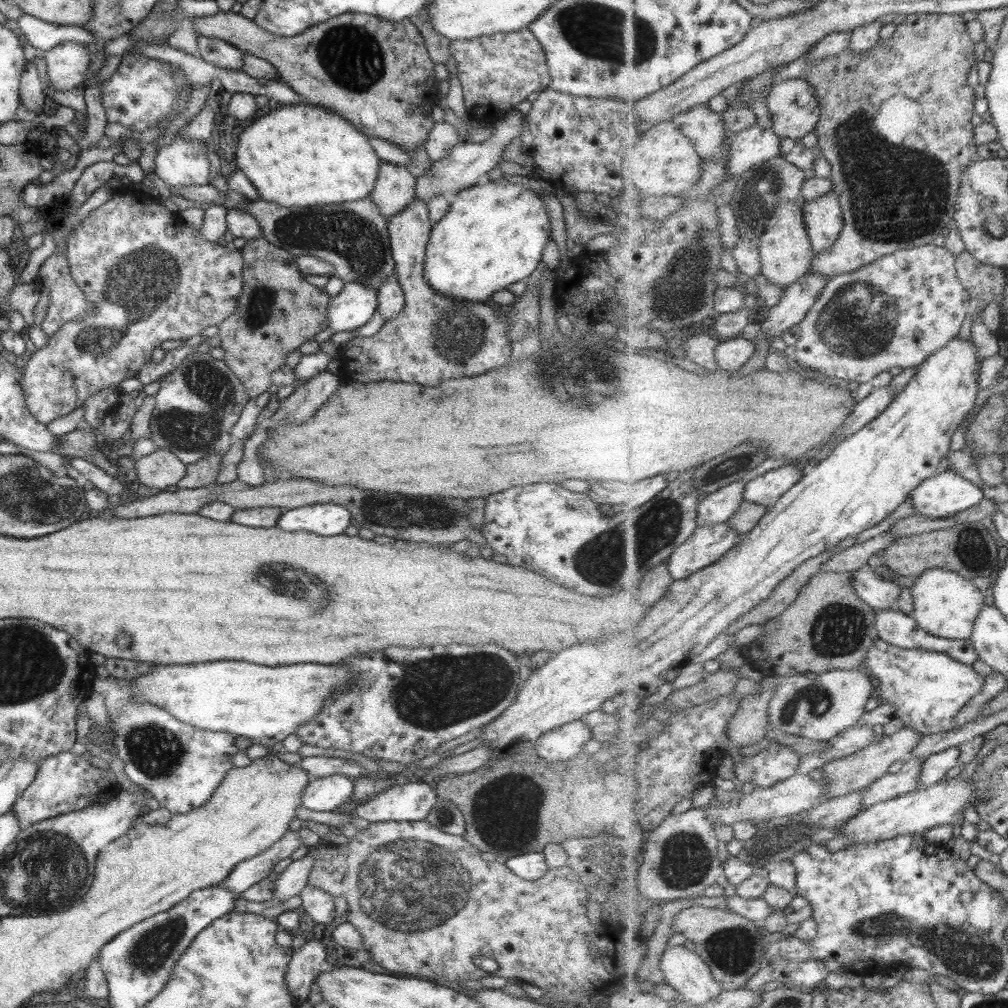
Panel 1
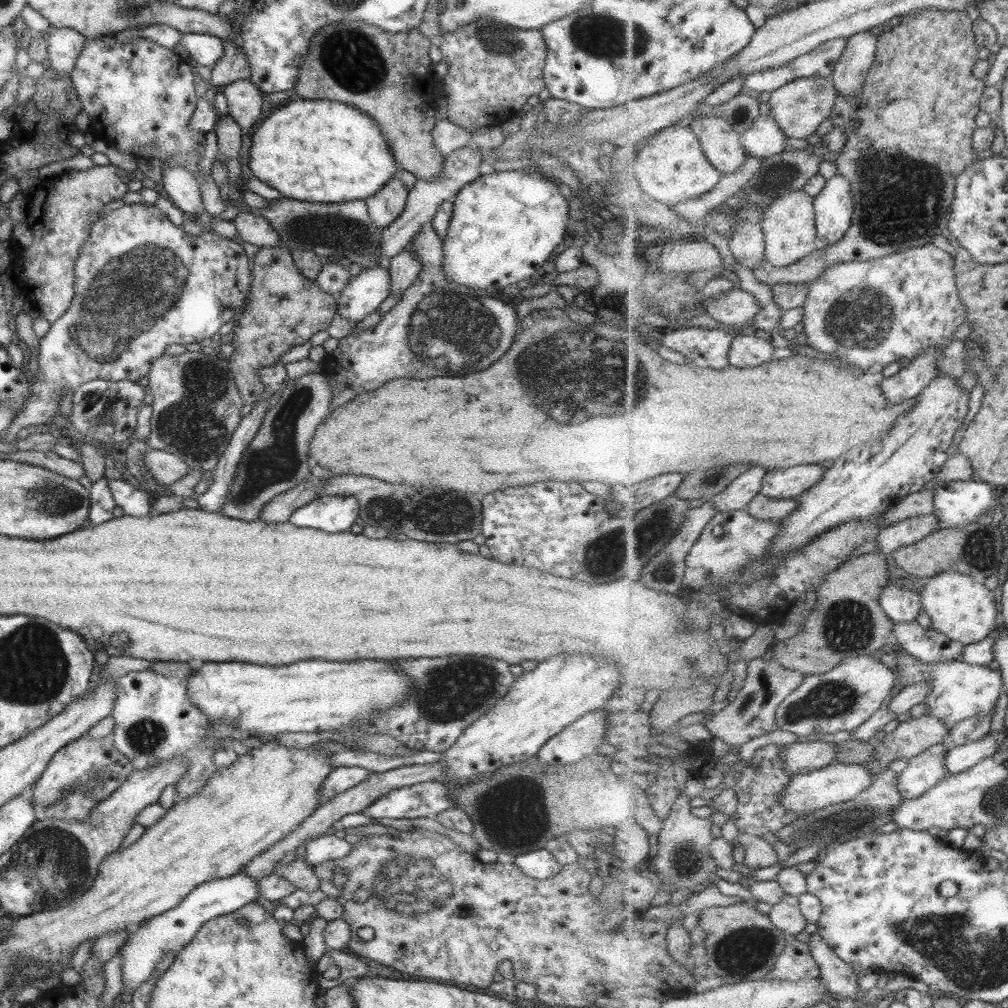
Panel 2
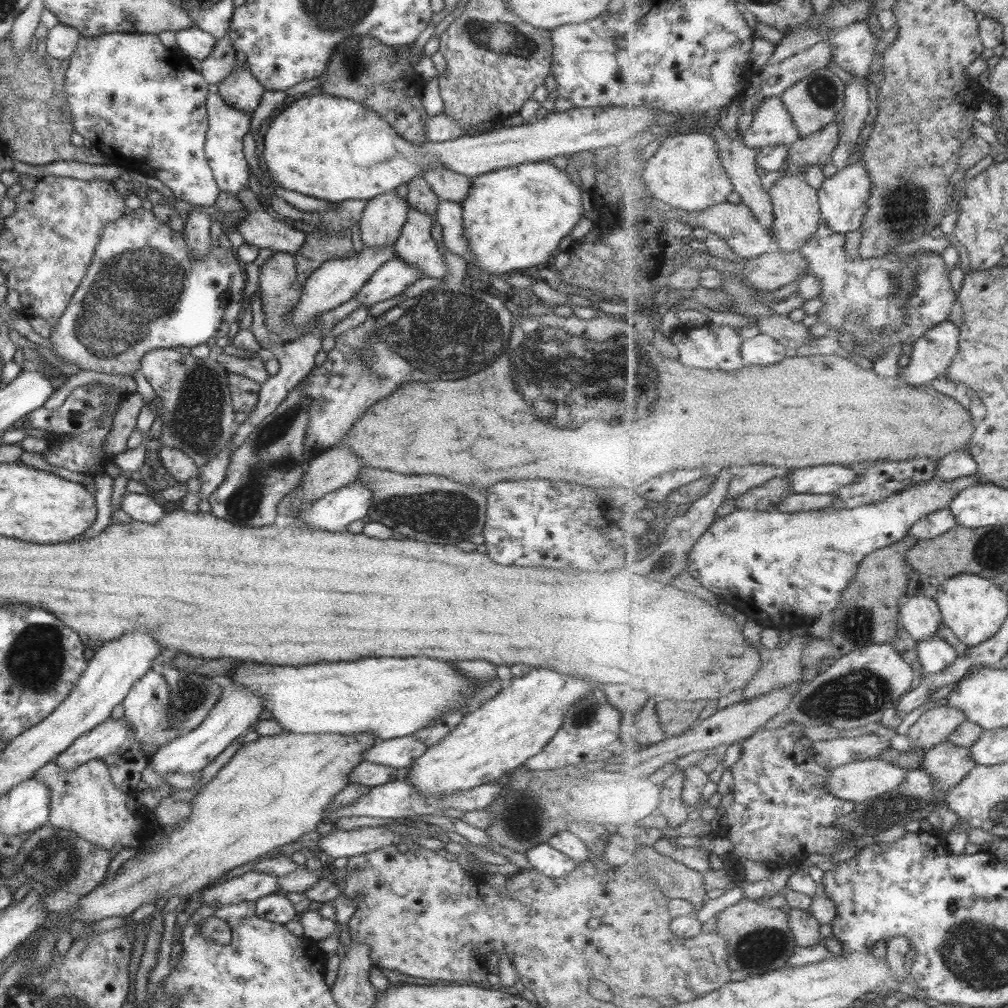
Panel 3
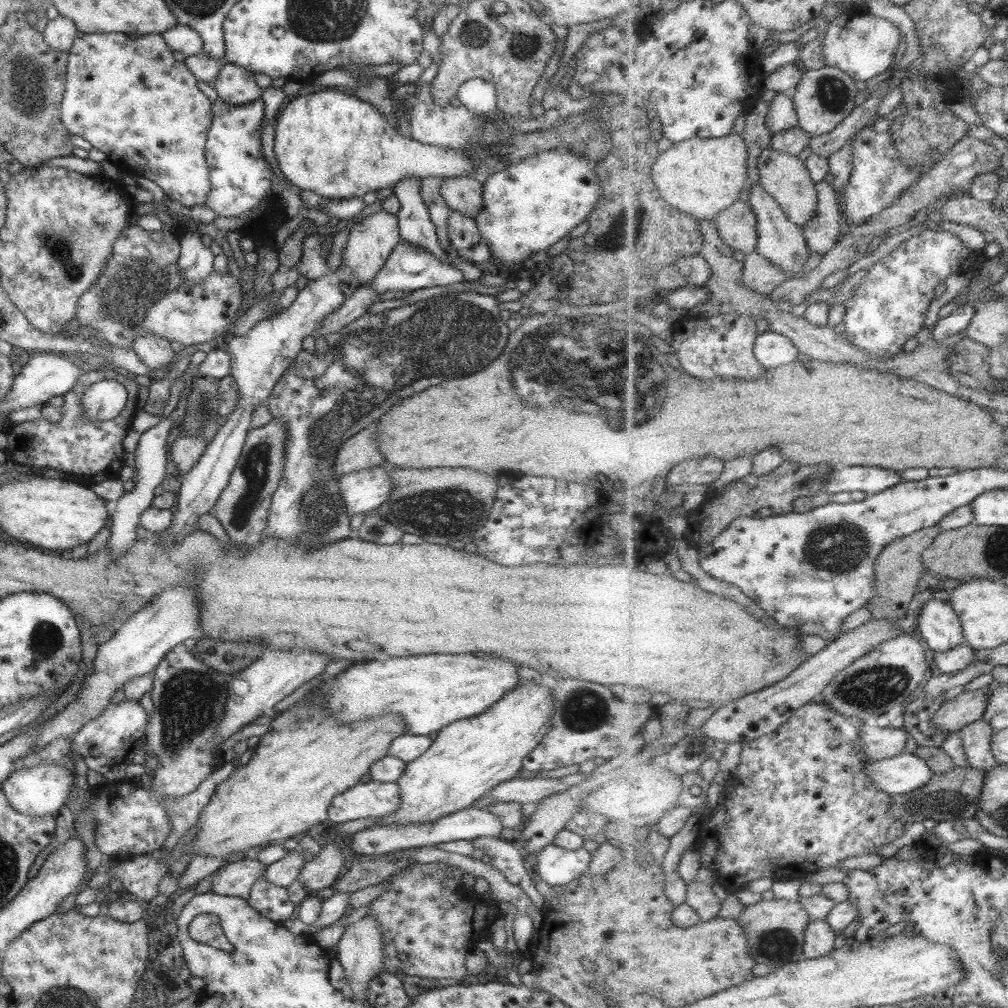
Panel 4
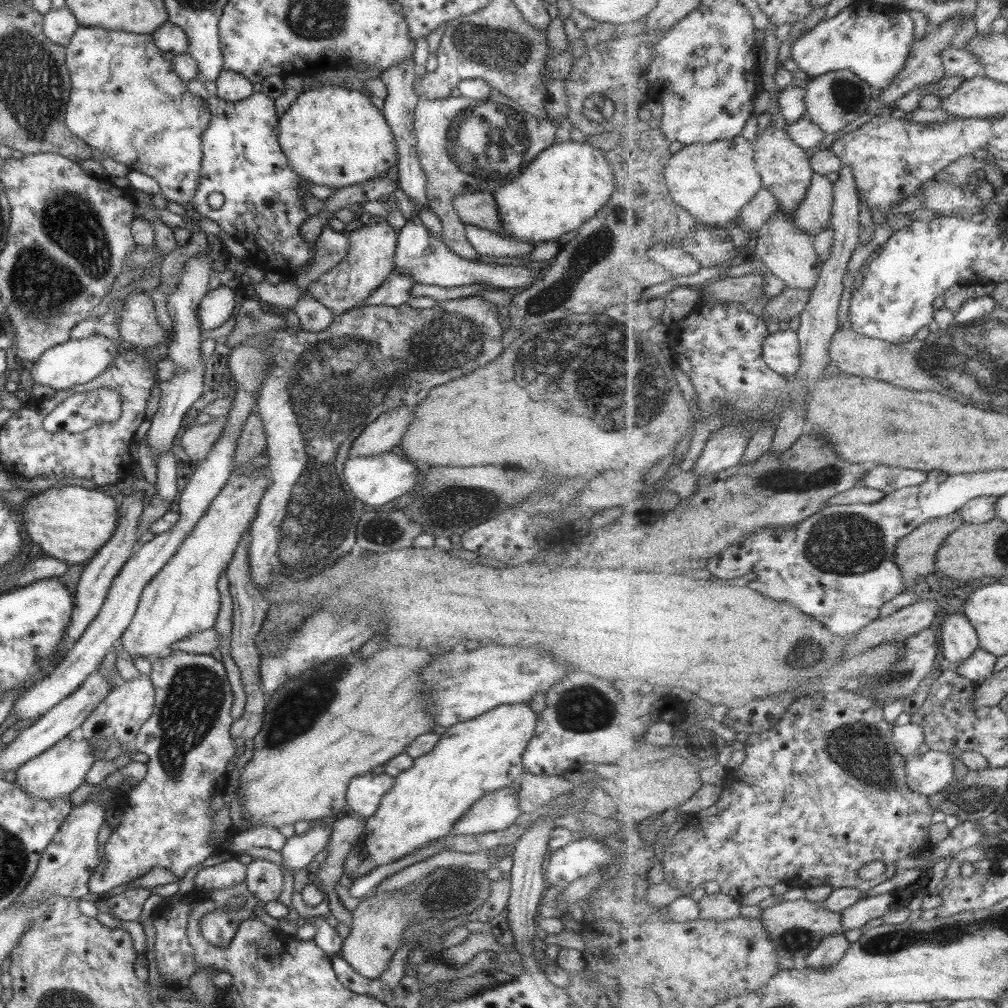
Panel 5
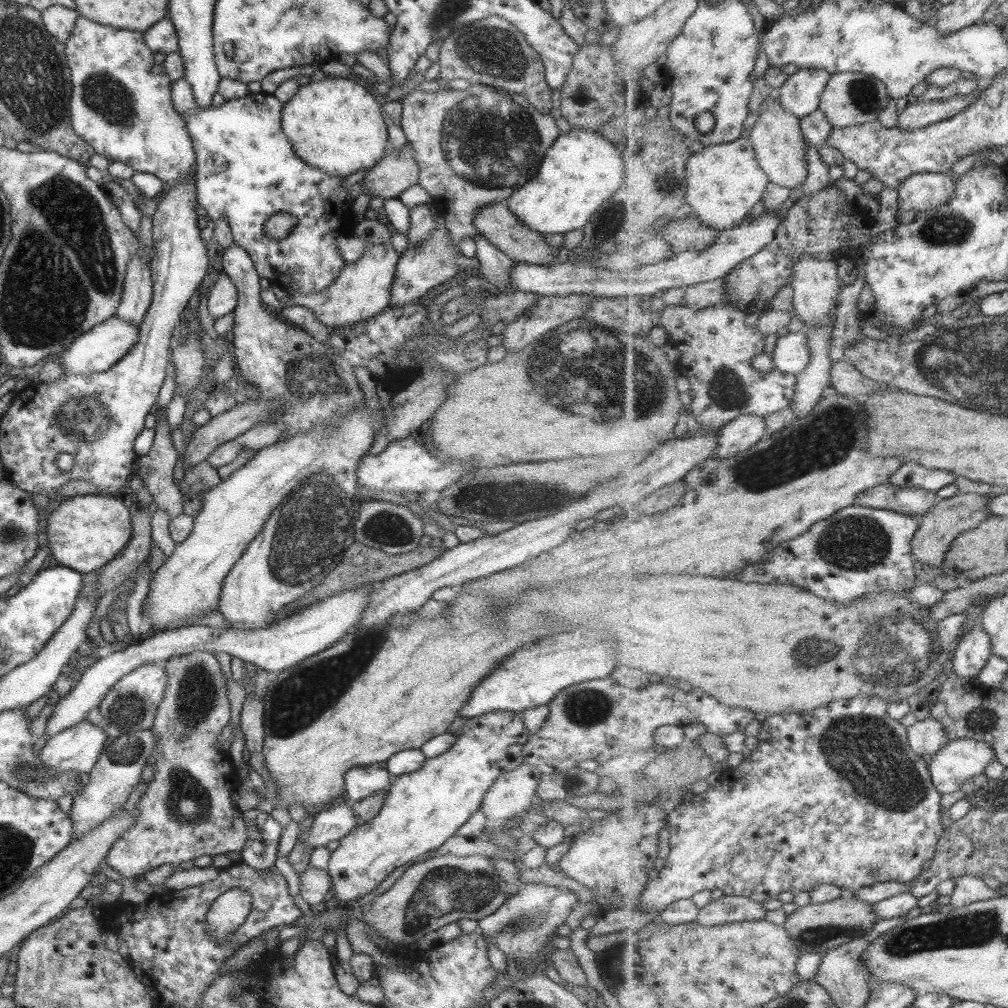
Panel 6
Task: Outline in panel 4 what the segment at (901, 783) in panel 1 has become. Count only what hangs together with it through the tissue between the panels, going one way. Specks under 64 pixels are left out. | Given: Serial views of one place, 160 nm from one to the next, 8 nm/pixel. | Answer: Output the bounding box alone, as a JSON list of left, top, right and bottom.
[957,719,1000,770]

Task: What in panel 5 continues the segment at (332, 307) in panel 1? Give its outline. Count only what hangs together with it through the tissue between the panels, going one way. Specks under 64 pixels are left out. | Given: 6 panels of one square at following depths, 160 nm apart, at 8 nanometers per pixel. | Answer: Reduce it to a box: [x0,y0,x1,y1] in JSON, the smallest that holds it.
[393,222,541,292]

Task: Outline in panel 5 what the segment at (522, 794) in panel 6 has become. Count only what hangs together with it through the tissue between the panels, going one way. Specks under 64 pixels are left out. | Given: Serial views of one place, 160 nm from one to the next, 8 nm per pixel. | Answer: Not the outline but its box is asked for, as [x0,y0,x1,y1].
[453,783,520,835]

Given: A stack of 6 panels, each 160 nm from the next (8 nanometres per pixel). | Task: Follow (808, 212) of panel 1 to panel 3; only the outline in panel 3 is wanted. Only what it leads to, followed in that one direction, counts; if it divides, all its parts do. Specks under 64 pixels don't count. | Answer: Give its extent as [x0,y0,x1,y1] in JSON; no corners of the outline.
[818,161,871,236]

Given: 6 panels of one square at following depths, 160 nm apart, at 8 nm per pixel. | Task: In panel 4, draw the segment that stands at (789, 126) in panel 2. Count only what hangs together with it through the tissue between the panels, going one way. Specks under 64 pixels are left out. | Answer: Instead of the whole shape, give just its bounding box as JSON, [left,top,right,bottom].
[791,64,859,135]

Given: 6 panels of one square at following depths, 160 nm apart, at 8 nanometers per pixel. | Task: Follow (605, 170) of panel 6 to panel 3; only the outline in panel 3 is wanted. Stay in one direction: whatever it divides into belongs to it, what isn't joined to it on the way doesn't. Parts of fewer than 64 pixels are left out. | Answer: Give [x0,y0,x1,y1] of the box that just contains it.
[461,161,585,276]

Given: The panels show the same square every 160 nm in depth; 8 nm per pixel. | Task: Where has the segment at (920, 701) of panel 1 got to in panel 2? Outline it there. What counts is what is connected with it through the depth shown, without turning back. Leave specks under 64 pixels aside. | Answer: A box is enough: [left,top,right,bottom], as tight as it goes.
[896,654,1006,729]

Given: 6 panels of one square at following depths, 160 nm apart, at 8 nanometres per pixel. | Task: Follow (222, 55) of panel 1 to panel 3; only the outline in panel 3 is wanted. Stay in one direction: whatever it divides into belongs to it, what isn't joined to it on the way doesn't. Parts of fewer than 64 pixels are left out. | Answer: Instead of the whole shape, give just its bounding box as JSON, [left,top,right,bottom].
[174,26,216,64]

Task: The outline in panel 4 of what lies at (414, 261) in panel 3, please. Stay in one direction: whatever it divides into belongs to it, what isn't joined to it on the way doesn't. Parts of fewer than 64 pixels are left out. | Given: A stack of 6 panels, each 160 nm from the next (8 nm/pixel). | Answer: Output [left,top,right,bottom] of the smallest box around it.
[392,178,450,264]

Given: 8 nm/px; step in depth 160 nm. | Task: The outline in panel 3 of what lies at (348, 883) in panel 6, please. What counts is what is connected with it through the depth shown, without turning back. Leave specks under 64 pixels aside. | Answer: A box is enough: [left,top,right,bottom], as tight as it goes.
[404,667,595,797]

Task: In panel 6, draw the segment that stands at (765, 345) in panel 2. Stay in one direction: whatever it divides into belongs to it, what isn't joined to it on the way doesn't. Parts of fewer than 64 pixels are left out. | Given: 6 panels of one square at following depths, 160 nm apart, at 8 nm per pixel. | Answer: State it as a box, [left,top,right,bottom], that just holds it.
[772,330,811,375]

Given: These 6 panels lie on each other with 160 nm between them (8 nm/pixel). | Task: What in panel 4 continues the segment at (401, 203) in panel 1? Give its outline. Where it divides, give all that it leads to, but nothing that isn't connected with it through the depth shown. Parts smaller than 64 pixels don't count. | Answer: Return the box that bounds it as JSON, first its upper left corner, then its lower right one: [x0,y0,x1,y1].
[337,209,399,285]

